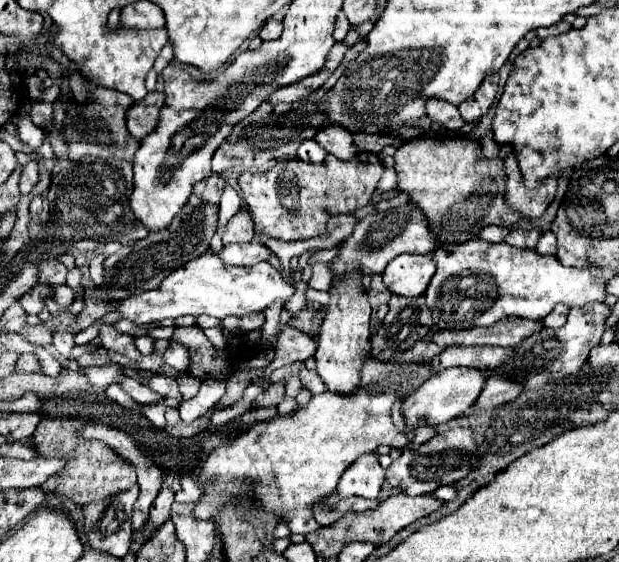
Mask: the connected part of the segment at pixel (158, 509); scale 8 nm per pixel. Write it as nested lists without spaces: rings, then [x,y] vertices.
[[[163,484],[157,500],[153,502],[153,508],[151,508],[151,520],[149,520],[149,528],[159,528],[167,518],[169,518],[169,512],[171,512],[171,504],[175,500],[175,492],[171,488],[167,488]]]

